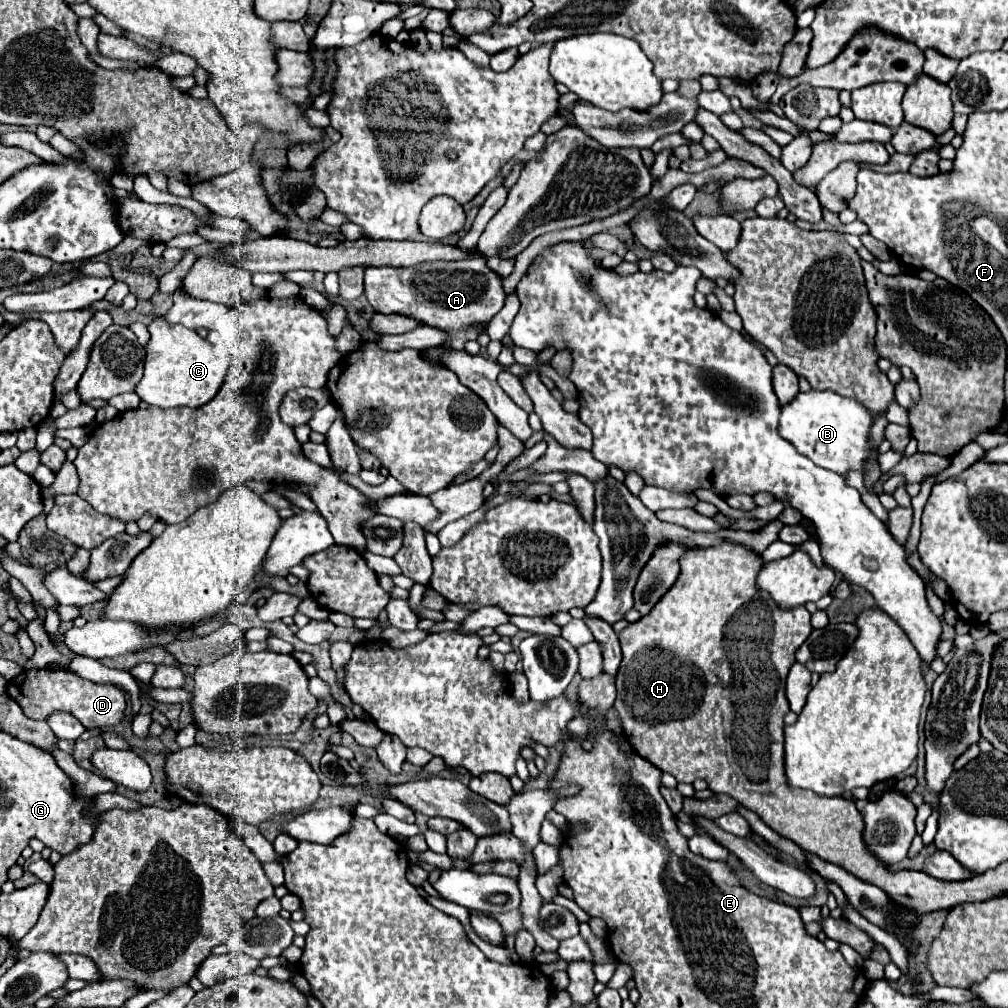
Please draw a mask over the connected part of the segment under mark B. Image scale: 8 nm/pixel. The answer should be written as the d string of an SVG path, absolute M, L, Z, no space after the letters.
M799 392L789 404L781 406L779 436L799 450L799 454L813 460L817 466L845 474L847 470L863 470L865 458L869 458L869 430L873 418L853 398L843 398L835 392Z

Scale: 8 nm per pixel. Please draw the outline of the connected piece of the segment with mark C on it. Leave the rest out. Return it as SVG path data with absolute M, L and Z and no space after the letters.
M157 316L149 324L151 340L145 346L145 372L135 392L147 404L161 408L175 406L191 406L199 408L215 398L229 370L229 358L221 358L215 354L213 344L201 338L195 330L183 328L179 324L171 324L165 316Z

